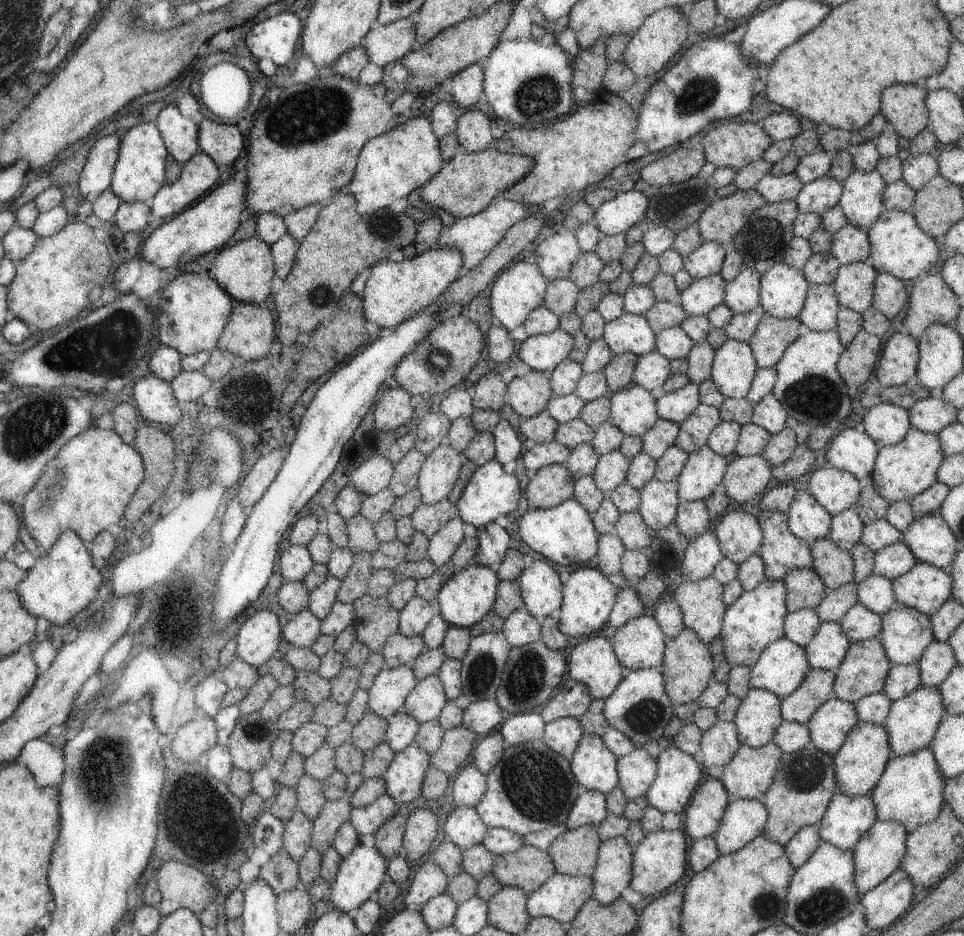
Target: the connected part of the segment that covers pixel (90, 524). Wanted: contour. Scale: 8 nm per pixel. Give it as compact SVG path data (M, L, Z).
M87 427L61 448L55 460L49 462L45 476L25 492L20 504L21 520L29 536L45 552L67 529L75 532L86 544L121 518L143 475L141 457L113 429Z

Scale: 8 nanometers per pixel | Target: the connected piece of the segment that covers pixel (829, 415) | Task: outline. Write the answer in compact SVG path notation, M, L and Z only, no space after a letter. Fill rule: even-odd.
M834 330L809 331L798 336L773 366L776 379L770 393L781 404L787 418L803 422L810 428L827 426L833 432L842 431L841 424L851 412L851 398L847 395L847 385L836 370L836 362L844 346Z

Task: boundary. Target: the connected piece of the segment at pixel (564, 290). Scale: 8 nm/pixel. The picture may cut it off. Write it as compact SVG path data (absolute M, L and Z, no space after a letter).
M567 277L548 281L543 293L542 306L555 316L572 310L579 289Z

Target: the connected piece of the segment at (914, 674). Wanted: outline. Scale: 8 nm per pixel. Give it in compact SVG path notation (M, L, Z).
M897 664L889 669L881 693L894 701L909 694L920 685L917 664Z

